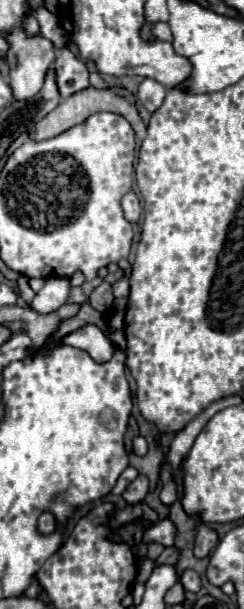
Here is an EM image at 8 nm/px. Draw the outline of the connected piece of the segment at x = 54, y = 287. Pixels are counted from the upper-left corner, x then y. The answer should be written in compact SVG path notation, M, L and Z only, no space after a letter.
M50 277L48 283L36 293L30 307L38 313L52 313L66 303L68 291L70 291L70 281L66 277Z

